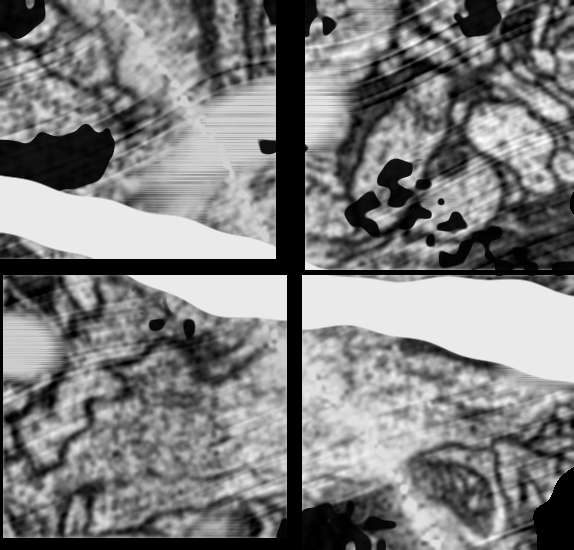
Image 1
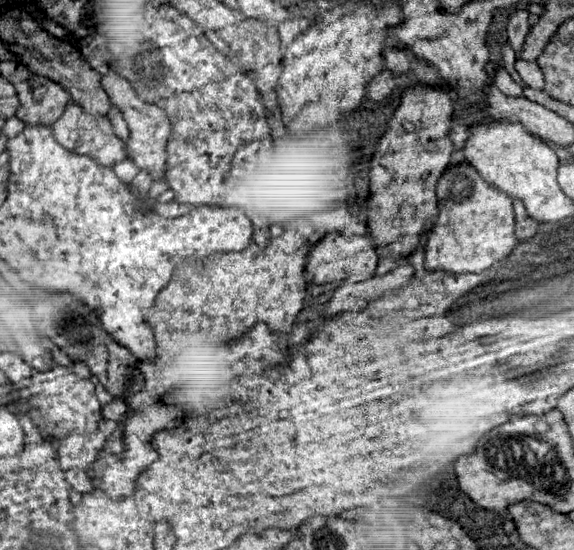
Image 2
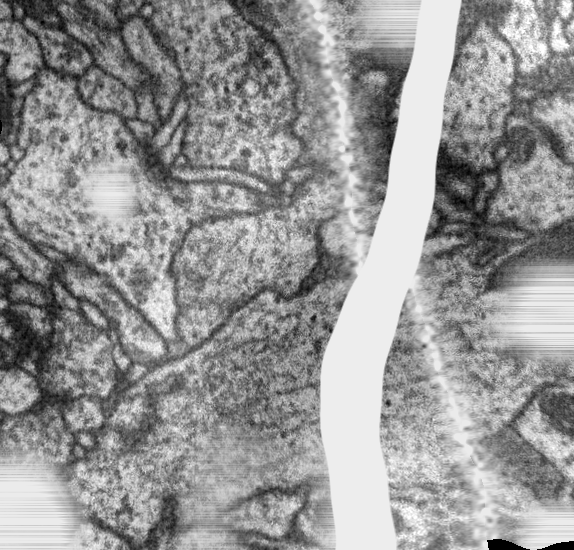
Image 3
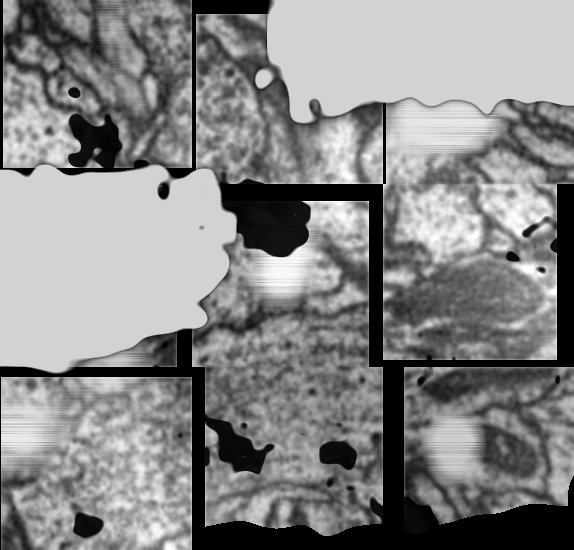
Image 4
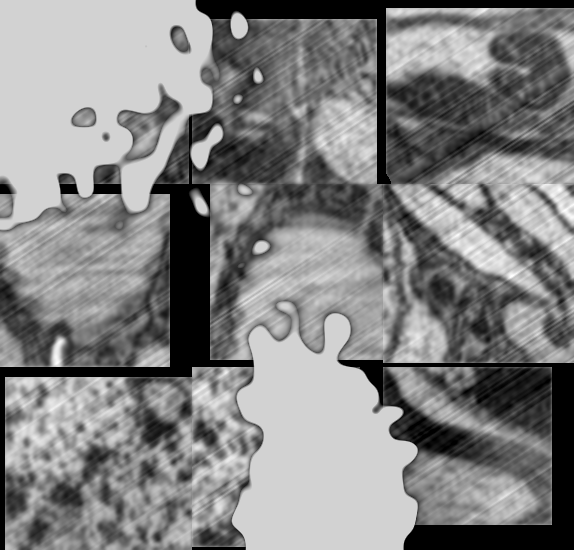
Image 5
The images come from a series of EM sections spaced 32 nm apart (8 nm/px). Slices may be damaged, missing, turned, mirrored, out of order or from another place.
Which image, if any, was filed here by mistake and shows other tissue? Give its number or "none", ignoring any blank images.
5

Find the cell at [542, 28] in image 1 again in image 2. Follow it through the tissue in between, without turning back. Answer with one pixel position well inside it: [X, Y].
[518, 28]

